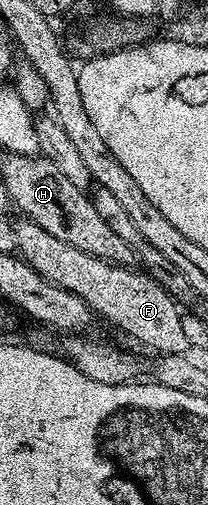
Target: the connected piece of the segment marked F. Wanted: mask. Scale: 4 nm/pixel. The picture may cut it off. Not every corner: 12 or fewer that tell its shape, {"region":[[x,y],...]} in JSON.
{"region":[[18,221],[19,257],[158,355],[183,310],[150,274]]}

